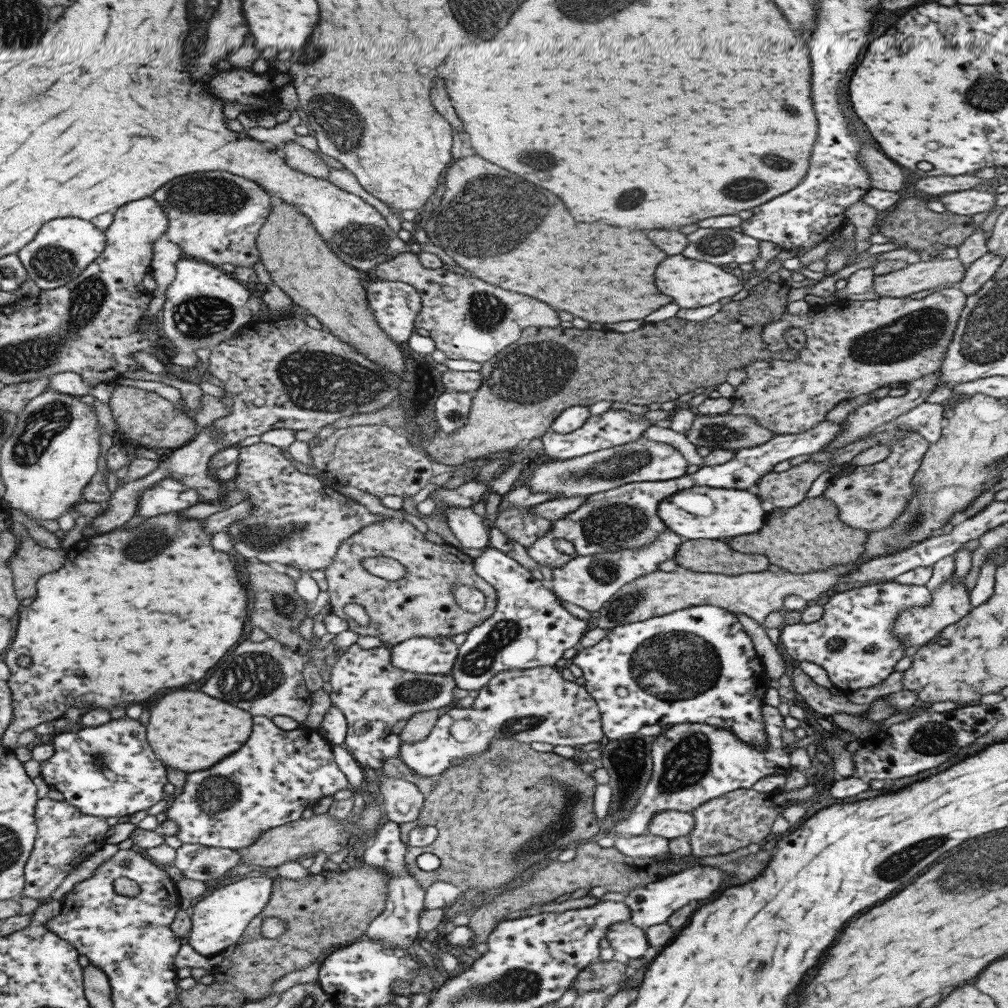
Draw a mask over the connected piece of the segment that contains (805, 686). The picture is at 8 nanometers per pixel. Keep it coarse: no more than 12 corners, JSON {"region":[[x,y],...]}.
{"region":[[800,667],[790,675],[802,705],[822,716],[861,715],[869,704],[855,704],[814,683]]}

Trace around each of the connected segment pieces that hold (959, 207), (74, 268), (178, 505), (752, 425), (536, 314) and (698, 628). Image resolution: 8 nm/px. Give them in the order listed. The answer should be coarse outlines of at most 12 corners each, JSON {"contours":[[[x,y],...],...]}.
{"contours":[[[983,189],[961,190],[935,198],[945,210],[973,216],[995,208]],[[53,218],[17,252],[41,290],[73,280],[105,248],[90,221]],[[171,475],[141,492],[135,514],[157,516],[197,503]],[[697,414],[684,434],[694,447],[731,451],[775,432],[751,416]],[[415,253],[374,268],[415,287],[448,360],[483,363],[524,328],[559,326],[547,304]],[[735,613],[606,629],[581,669],[604,741],[725,728],[759,752],[769,677]]]}

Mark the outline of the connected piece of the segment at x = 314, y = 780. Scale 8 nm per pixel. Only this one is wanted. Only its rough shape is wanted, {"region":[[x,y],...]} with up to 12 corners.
{"region":[[253,718],[162,814],[235,851],[351,791],[331,744]]}

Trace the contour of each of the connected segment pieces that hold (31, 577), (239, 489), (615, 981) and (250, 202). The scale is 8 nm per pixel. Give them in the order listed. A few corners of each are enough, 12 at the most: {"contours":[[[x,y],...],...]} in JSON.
{"contours":[[[24,525],[7,566],[17,601],[35,594],[37,579],[57,570],[66,549],[39,546]],[[276,446],[238,447],[239,558],[307,573],[387,518],[299,472]],[[595,960],[570,986],[577,996],[603,990],[612,996],[627,984],[623,962]],[[191,172],[150,197],[182,257],[253,268],[257,182]]]}

